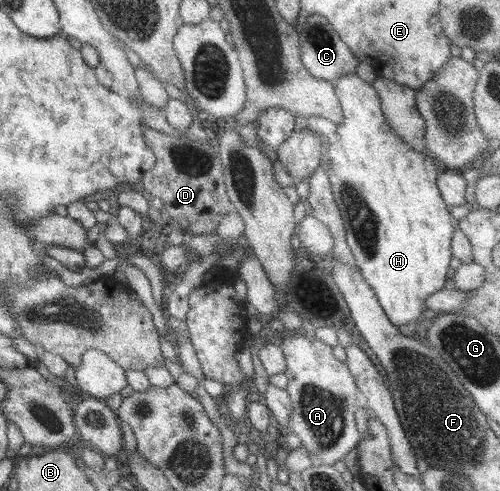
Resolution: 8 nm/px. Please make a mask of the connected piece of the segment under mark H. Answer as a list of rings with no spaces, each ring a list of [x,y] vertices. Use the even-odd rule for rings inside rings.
[[[350,73],[350,75],[344,75],[344,77],[338,77],[336,81],[332,82],[334,90],[336,91],[337,98],[339,99],[342,111],[343,120],[342,123],[337,124],[336,135],[337,141],[332,144],[327,142],[325,145],[325,152],[328,154],[329,169],[327,174],[335,204],[338,211],[342,216],[342,224],[344,224],[345,238],[354,256],[355,262],[362,277],[366,280],[366,283],[372,287],[382,309],[386,312],[388,319],[396,326],[414,324],[416,327],[420,327],[422,330],[423,318],[422,313],[427,310],[424,300],[437,291],[444,289],[444,283],[446,283],[446,277],[448,277],[448,268],[450,267],[450,261],[452,261],[451,252],[451,239],[452,234],[456,231],[456,222],[453,220],[452,214],[449,212],[449,205],[442,199],[437,186],[437,174],[440,171],[440,165],[434,162],[431,156],[420,153],[413,150],[405,141],[400,139],[398,134],[391,128],[388,123],[387,117],[381,108],[381,99],[376,94],[374,87],[371,84],[366,83],[356,74]]]

